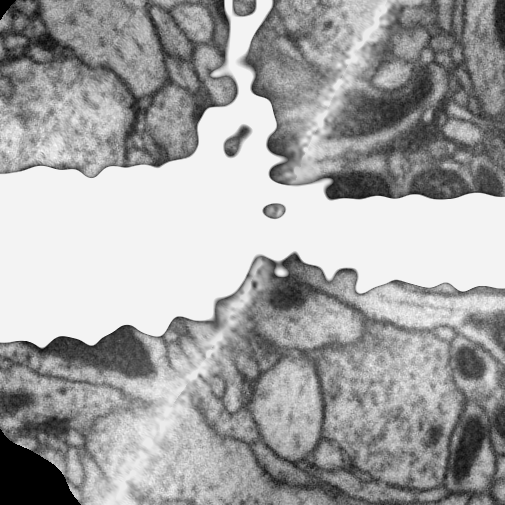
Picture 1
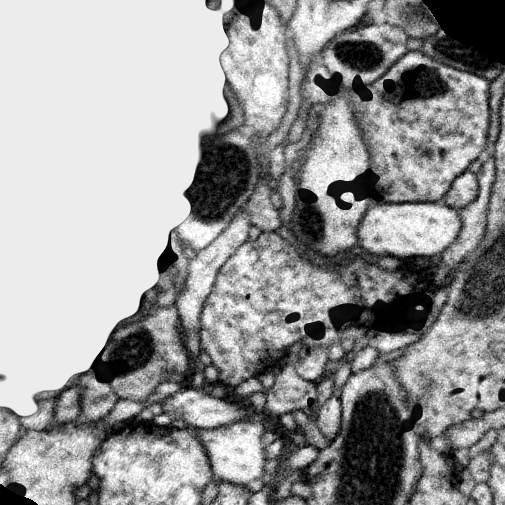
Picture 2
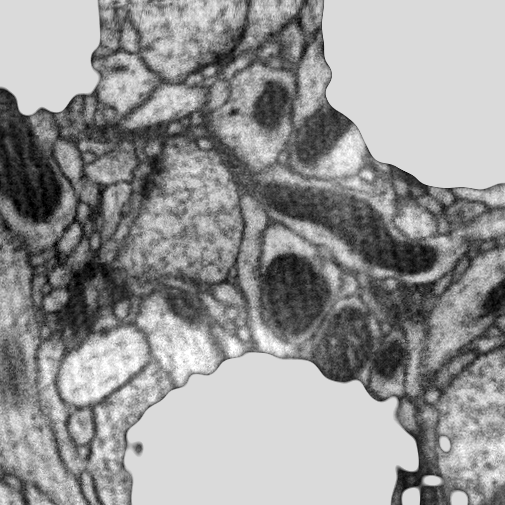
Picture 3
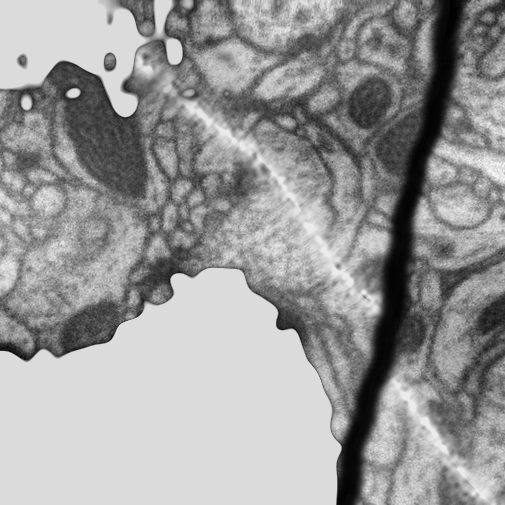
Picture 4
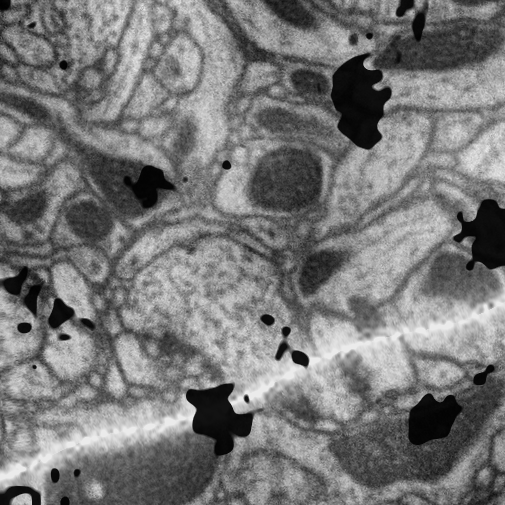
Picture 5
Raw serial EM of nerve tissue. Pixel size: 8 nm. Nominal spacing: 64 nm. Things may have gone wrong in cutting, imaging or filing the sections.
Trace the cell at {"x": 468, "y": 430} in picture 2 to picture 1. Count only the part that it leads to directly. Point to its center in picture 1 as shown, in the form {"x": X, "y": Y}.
{"x": 98, "y": 494}

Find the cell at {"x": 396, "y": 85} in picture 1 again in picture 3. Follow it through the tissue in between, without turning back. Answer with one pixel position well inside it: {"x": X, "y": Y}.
{"x": 415, "y": 221}

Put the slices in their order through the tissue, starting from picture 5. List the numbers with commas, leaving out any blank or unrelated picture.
5, 4, 2, 3, 1

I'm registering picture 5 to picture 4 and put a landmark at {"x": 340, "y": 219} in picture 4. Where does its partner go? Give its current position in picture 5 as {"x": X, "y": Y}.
{"x": 207, "y": 234}

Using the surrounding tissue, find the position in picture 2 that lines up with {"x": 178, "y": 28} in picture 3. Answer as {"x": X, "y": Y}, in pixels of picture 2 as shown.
{"x": 166, "y": 471}

